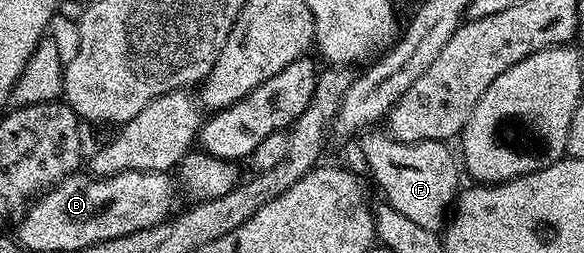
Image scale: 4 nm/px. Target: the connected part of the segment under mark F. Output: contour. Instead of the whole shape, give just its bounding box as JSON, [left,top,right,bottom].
[361,132,459,231]

